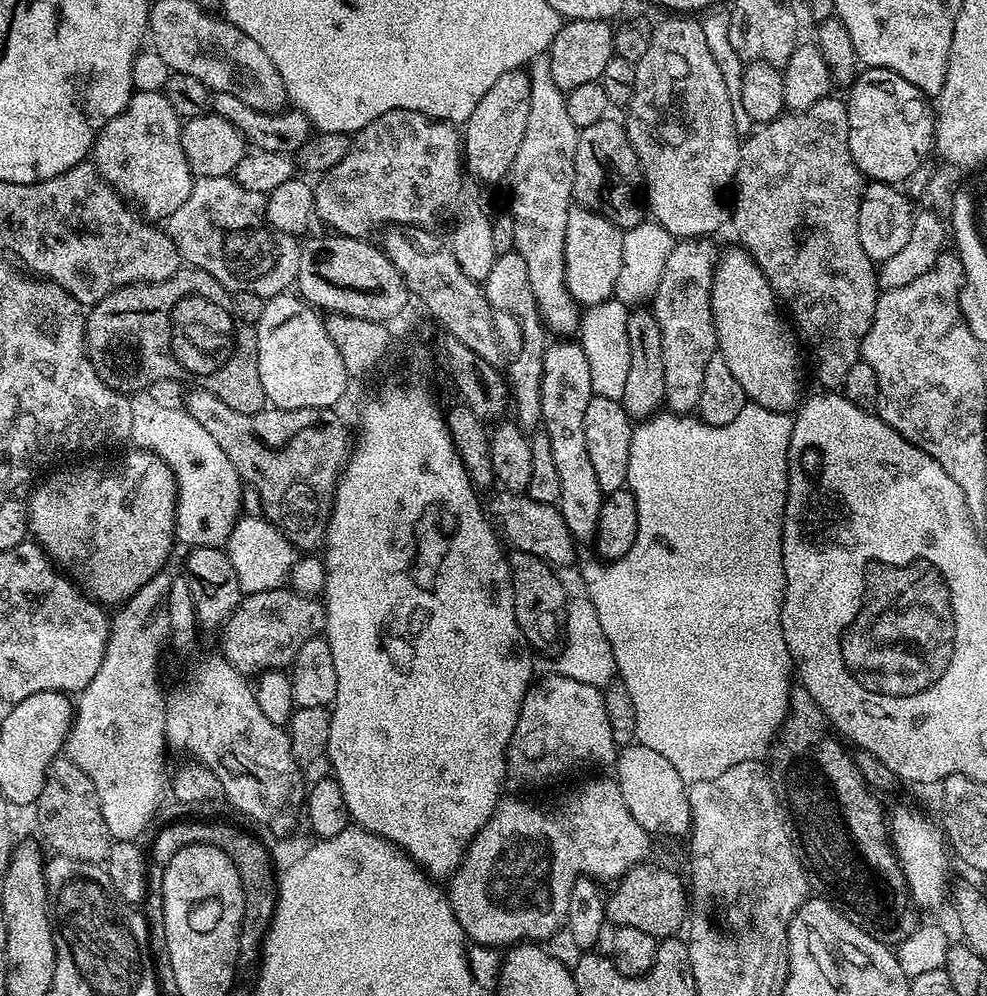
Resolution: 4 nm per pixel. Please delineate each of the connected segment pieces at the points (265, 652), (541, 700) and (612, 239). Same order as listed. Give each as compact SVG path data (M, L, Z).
M288 586L249 592L219 629L218 652L245 674L284 670L291 665L300 647L323 630L324 606L317 597L301 594Z
M551 675L529 687L514 734L508 739L504 783L516 794L531 793L531 788L540 788L587 764L612 766L616 762L618 746L610 734L603 691L586 686L586 682L574 682L574 678Z
M573 206L566 218L564 269L566 286L581 306L591 306L613 299L618 270L622 270L622 238L624 232L598 210Z

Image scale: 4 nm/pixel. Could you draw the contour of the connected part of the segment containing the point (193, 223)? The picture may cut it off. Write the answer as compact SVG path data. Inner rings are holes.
M232 176L193 179L186 202L182 202L182 206L178 206L166 221L168 237L179 250L181 261L193 268L206 270L206 274L213 276L229 293L249 292L265 298L287 293L296 283L301 241L268 225L264 218L265 199L265 193L246 190Z

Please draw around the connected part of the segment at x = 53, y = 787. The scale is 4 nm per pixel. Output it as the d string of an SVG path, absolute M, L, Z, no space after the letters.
M67 758L53 760L48 767L42 794L36 799L34 811L40 823L40 832L44 835L43 843L48 843L55 855L91 864L103 861L108 855L110 837L102 818L98 794L90 778L86 778L86 774L82 774L74 762Z

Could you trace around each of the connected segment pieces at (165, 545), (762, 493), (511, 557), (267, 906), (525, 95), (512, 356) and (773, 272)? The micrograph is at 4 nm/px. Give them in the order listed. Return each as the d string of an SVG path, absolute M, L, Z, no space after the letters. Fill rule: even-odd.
M132 450L132 453L124 460L124 468L108 468L105 472L100 468L68 468L65 472L56 472L53 476L47 476L45 475L43 477L45 480L33 490L32 501L29 499L26 504L31 535L34 537L35 543L39 544L48 553L49 560L55 562L57 565L65 564L65 566L60 566L63 566L75 577L81 589L91 599L104 606L109 606L108 604L119 606L125 600L129 600L154 574L158 574L165 567L164 563L167 562L168 555L172 552L172 544L174 545L177 493L174 477L170 470L166 468L164 462L155 454L149 451Z
M748 403L747 406L734 418L734 422L726 422L726 426L710 426L703 420L692 414L677 414L667 410L661 410L647 418L641 419L632 429L630 438L630 466L628 467L627 487L631 488L634 498L638 502L638 534L634 538L634 546L630 546L628 553L620 560L609 563L605 572L588 572L584 576L583 595L587 596L594 610L598 610L598 622L602 631L606 633L606 642L610 642L610 650L614 654L614 662L618 673L619 683L630 690L630 699L634 701L634 714L636 715L636 740L639 743L650 746L657 754L663 754L672 765L674 770L683 778L685 785L691 786L698 782L706 782L710 778L718 778L730 766L738 762L750 762L751 760L763 761L767 757L772 741L776 739L776 729L782 726L784 715L788 709L788 689L794 680L794 665L792 655L786 646L786 638L782 634L782 602L784 601L784 563L782 562L782 542L780 535L784 529L784 507L788 497L788 451L790 450L790 434L792 433L793 417L786 412L775 412L766 406Z
M512 550L507 553L507 558L508 568L512 572L512 613L522 630L524 641L528 643L529 649L537 653L548 652L552 647L555 649L564 635L564 615L570 599L569 593L564 593L563 582L556 577L557 569L529 552Z
M180 820L177 824L168 824L152 840L150 860L153 865L163 866L186 846L201 841L218 846L234 862L238 870L238 878L242 882L244 895L244 921L240 924L240 958L242 964L246 960L255 965L257 960L252 957L252 948L262 948L262 941L268 935L268 927L272 925L272 915L276 912L276 898L278 895L278 872L272 869L272 856L268 848L260 840L255 840L248 832L235 828L232 824L215 824L212 820Z
M524 70L502 74L502 78L482 94L482 102L474 106L470 118L462 125L462 164L473 181L487 186L511 173L514 154L518 154L518 146L522 146L529 108L530 86Z
M510 251L497 255L496 261L490 269L490 274L482 283L484 296L488 299L488 305L494 318L494 326L500 343L500 354L503 363L508 363L506 380L510 385L510 394L514 399L514 412L516 408L515 423L524 430L532 430L540 424L542 414L542 398L540 397L540 383L542 382L542 358L550 343L546 335L544 321L540 318L540 312L534 302L534 292L530 290L530 278L526 275L526 264L516 251Z
M829 94L823 100L814 102L814 106L806 106L806 110L785 111L777 120L768 124L759 125L752 137L745 139L740 146L738 170L734 181L736 188L736 205L730 208L730 224L736 227L736 236L739 247L750 253L756 265L766 274L766 282L770 282L777 301L788 307L787 315L806 349L806 356L812 359L812 368L816 371L816 380L824 390L843 389L846 382L846 373L854 362L862 359L860 348L864 345L866 334L870 330L870 322L874 318L876 298L878 295L878 268L873 260L862 250L862 241L858 239L858 210L862 202L862 194L866 177L858 170L854 158L850 154L848 142L848 105L843 99L835 100L835 95Z

